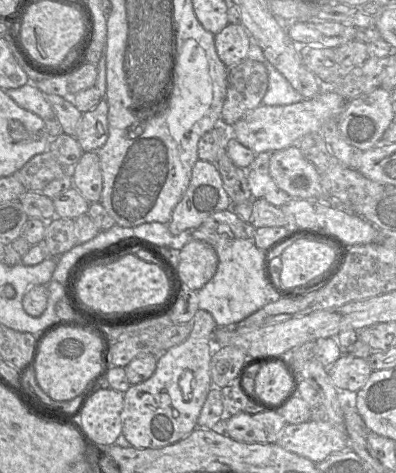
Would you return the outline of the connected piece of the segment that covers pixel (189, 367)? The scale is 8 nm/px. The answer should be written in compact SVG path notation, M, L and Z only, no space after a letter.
M199 309L191 322L188 338L160 353L154 374L144 382L131 385L124 393L122 434L132 447L161 448L180 441L198 427L201 409L213 387L210 362L216 328L213 316L208 311Z

